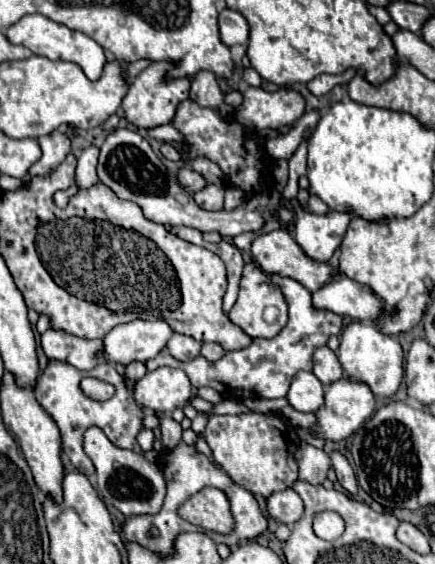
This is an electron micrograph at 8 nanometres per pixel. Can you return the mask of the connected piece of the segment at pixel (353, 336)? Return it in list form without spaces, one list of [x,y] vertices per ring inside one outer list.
[[[352,322],[342,330],[338,360],[348,376],[348,380],[356,380],[360,384],[368,384],[376,398],[388,398],[396,394],[402,376],[404,376],[404,352],[396,338],[384,336],[372,324]]]

